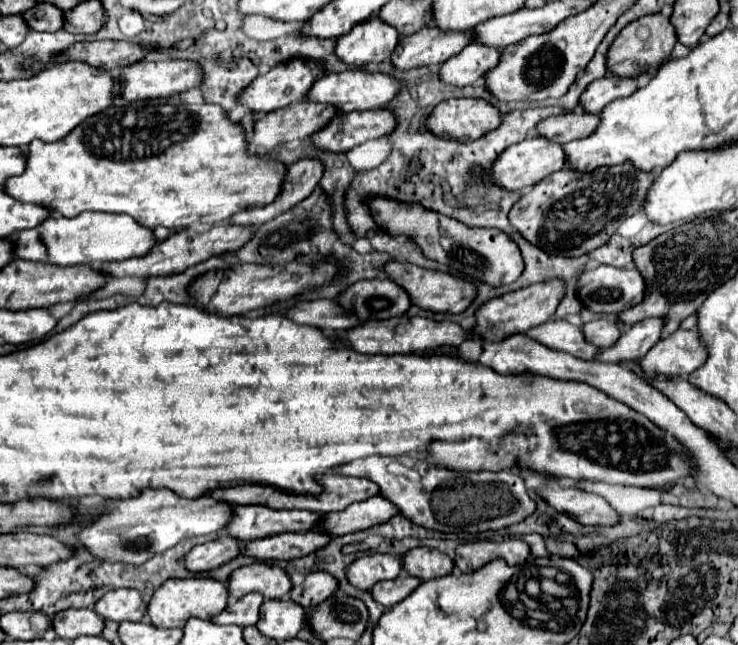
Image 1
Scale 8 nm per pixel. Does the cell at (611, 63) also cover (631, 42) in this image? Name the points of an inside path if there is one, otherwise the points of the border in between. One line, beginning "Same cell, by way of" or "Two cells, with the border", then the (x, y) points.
Same cell, by way of (620, 52)

